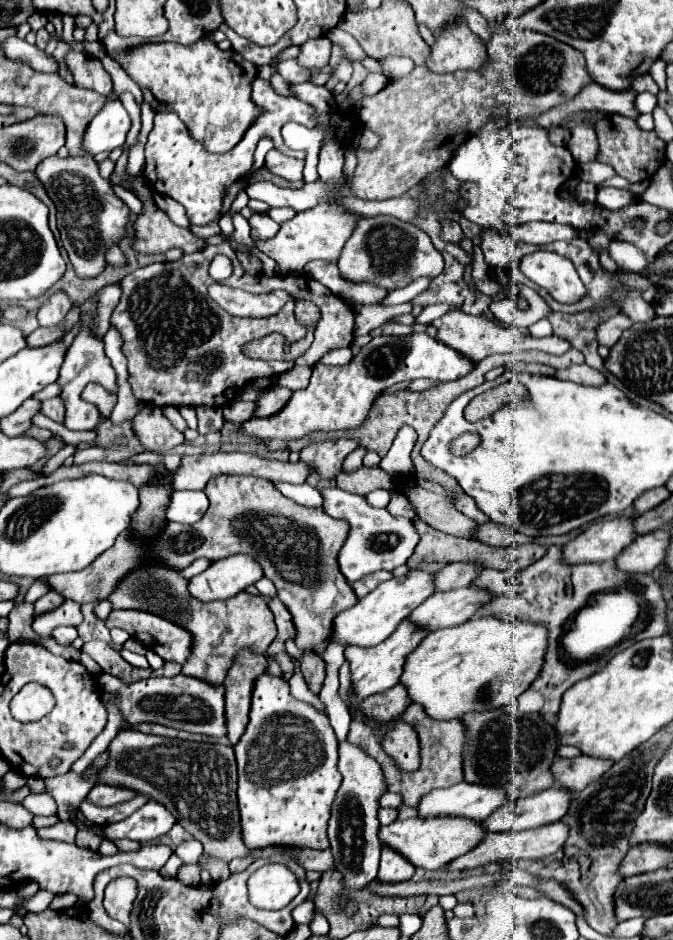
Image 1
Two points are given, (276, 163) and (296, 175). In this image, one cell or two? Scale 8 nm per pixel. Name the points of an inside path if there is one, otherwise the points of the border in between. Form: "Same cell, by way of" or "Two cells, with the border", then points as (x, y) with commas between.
Same cell, by way of (279, 158)

